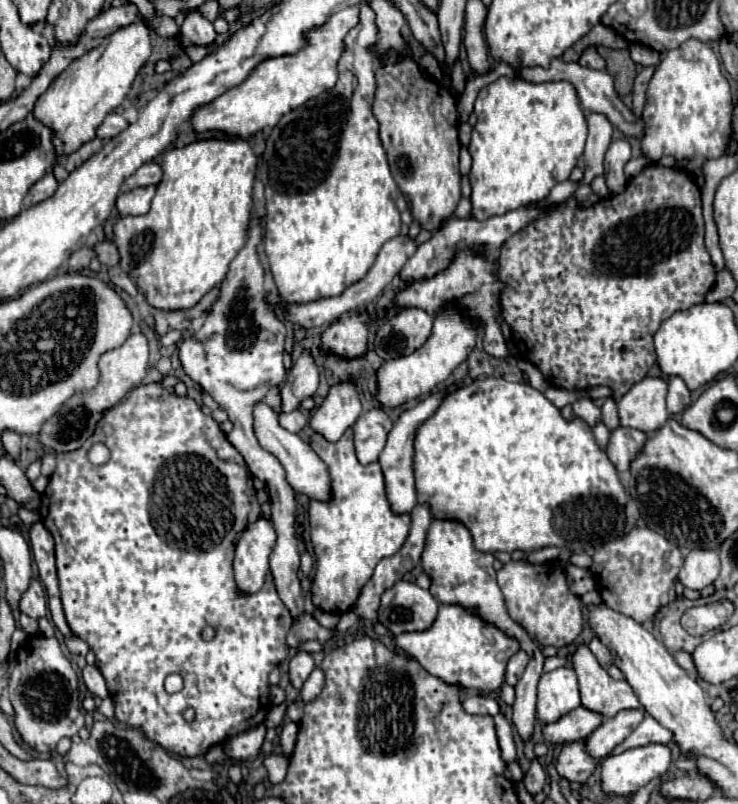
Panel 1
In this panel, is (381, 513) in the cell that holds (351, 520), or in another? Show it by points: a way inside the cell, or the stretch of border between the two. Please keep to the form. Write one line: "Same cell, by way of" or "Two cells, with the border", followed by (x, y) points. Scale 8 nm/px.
Same cell, by way of (369, 526)

